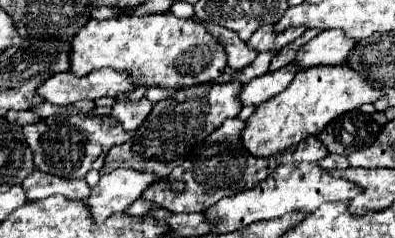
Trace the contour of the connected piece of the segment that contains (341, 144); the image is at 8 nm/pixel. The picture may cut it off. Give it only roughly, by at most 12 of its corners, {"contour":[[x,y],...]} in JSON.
{"contour":[[349,111],[317,139],[329,153],[349,155],[375,141],[371,115]]}

